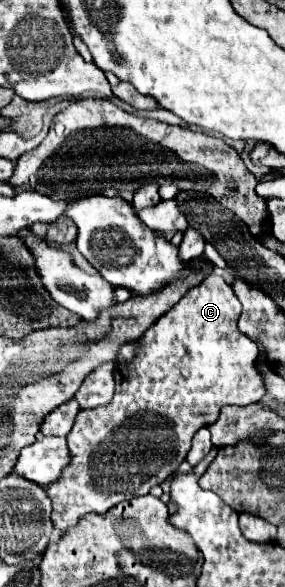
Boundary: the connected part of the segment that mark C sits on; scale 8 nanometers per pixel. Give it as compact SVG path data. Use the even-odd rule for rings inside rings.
M210 273L200 285L192 287L168 313L164 313L140 339L140 355L136 355L136 359L132 361L132 365L124 365L124 367L116 367L116 393L114 393L114 399L108 403L108 405L102 405L102 407L94 407L94 409L82 409L78 413L78 419L72 427L72 431L68 433L68 451L72 455L70 459L70 465L64 469L64 475L60 475L60 479L52 485L46 487L46 495L52 499L52 523L58 531L68 531L70 527L74 527L78 523L80 517L88 515L88 513L106 513L110 507L114 507L116 503L120 501L126 501L126 499L134 499L134 497L140 497L140 495L148 495L148 491L154 487L154 485L160 485L164 479L168 479L170 475L174 475L178 471L178 467L184 463L186 459L186 453L190 449L190 441L194 437L194 433L200 429L200 427L208 427L212 425L218 415L220 415L220 409L226 407L226 405L250 405L254 401L260 401L266 391L264 391L264 377L260 375L258 367L256 367L256 361L258 361L258 345L248 339L246 335L240 333L238 329L238 317L240 317L240 301L236 299L232 287L224 281L224 277L216 275L216 273Z

